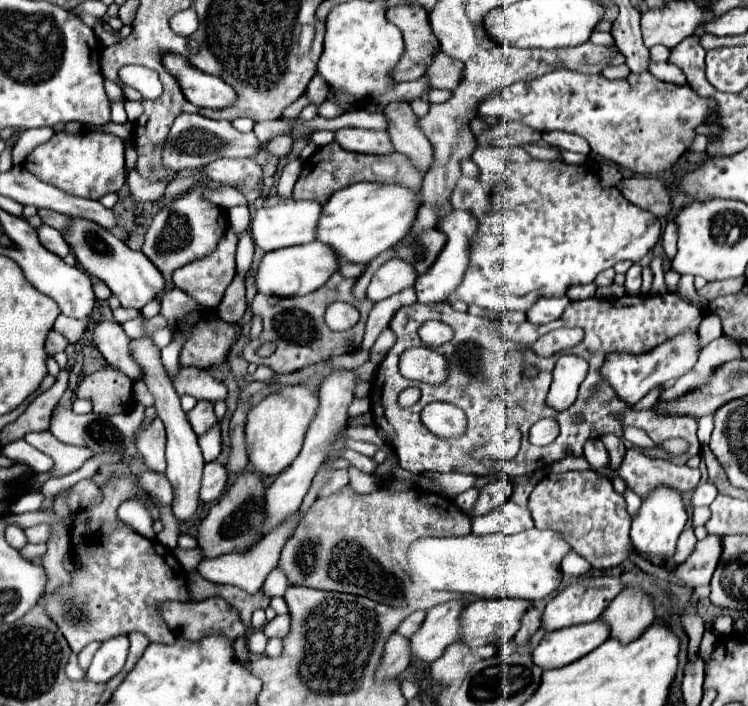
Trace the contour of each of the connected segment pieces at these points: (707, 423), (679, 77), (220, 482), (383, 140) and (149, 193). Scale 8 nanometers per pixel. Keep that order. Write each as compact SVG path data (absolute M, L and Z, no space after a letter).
M706 415L706 417L702 417L702 419L698 421L698 439L702 446L708 445L712 427L714 427L714 419L712 419L712 415Z
M650 60L648 71L657 79L677 85L686 84L684 73L669 61L653 62Z
M212 461L204 465L204 477L202 477L202 487L200 487L200 499L202 501L214 501L218 499L224 489L228 487L228 473L226 465Z
M338 129L336 141L346 151L366 153L366 155L386 155L392 153L394 147L386 131L372 131L372 129Z
M132 169L128 173L128 187L130 187L130 195L132 195L134 203L146 203L146 201L160 199L166 189L166 183L152 183L152 181L140 177L136 169Z

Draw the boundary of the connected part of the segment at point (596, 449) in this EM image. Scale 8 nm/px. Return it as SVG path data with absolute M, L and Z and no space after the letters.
M600 439L588 441L584 446L583 455L595 471L607 465L610 461L609 454Z

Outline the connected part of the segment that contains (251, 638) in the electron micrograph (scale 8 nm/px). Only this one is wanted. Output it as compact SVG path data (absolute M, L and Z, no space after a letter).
M252 631L250 635L248 635L248 641L246 641L246 645L248 645L248 651L252 653L252 655L262 655L264 653L264 647L266 647L266 635L262 633L262 631Z

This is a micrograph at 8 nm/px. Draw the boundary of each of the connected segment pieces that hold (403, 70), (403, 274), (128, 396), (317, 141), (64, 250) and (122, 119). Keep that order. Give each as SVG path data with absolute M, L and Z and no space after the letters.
M396 5L386 11L386 19L402 31L406 43L404 57L394 69L394 79L420 79L434 59L434 53L440 51L440 43L428 23L428 13L418 5Z
M390 259L386 265L382 265L374 273L374 277L368 285L368 297L372 301L382 301L394 293L400 293L402 289L412 287L416 277L418 277L418 273L410 263L406 263L402 259Z
M114 367L86 375L80 381L76 395L80 399L90 399L94 411L106 411L108 415L126 413L134 403L132 379Z
M314 131L310 135L310 141L316 145L316 147L324 147L334 141L334 133L332 131Z
M42 225L42 227L38 229L38 237L40 237L42 245L44 245L48 251L56 253L58 257L66 257L66 255L70 253L68 243L66 243L66 241L64 241L64 237L60 235L60 231L56 231L54 227Z
M120 97L118 101L110 101L110 115L112 115L114 123L126 123L128 121L126 111L124 111L124 103L126 103L126 97Z

